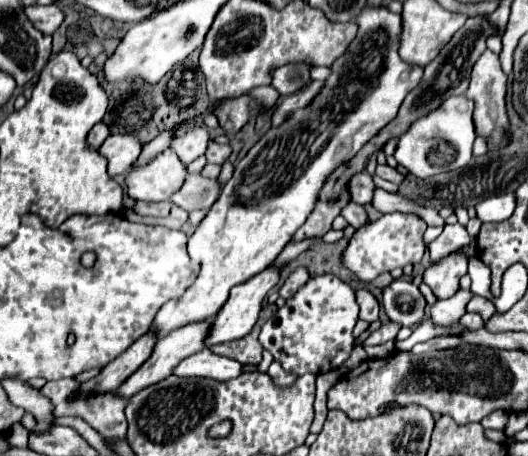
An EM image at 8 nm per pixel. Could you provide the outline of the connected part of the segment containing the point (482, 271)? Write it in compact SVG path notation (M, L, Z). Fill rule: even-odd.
M478 257L470 259L468 275L472 279L472 287L470 287L472 293L476 293L480 297L486 297L486 299L494 299L492 293L490 293L490 269Z

